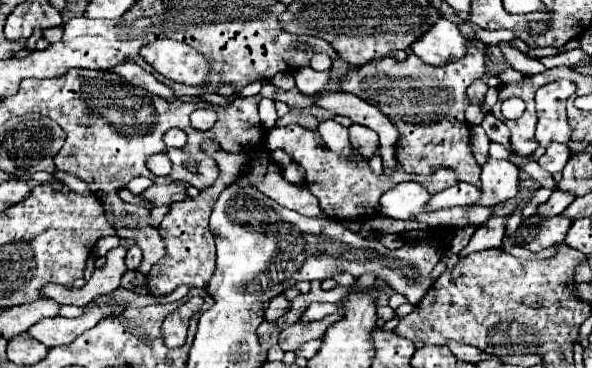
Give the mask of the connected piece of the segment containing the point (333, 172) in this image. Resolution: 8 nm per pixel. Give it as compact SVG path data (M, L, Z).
M286 125L286 127L274 127L270 131L270 135L266 137L266 145L270 151L274 149L286 149L286 153L290 153L292 161L296 161L298 165L304 167L306 171L306 187L314 193L314 197L320 201L322 211L328 217L336 217L336 219L344 219L344 217L368 217L372 213L380 211L380 195L386 193L388 189L392 189L394 185L402 183L402 181L416 181L422 183L422 187L430 193L436 195L442 189L448 189L452 185L458 183L456 175L452 169L436 169L432 175L414 175L414 173L406 173L402 171L402 167L398 165L396 171L392 171L390 175L382 173L380 177L376 177L370 167L368 161L354 161L354 157L340 157L336 153L332 153L326 147L320 147L316 143L318 135L300 127L300 125Z

